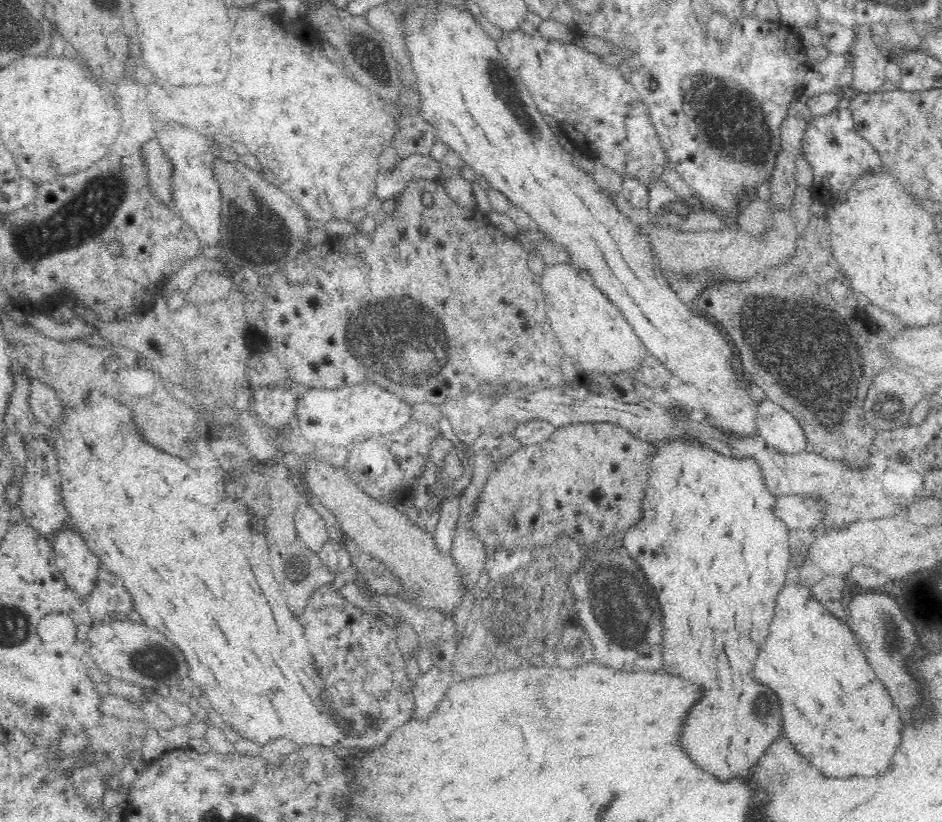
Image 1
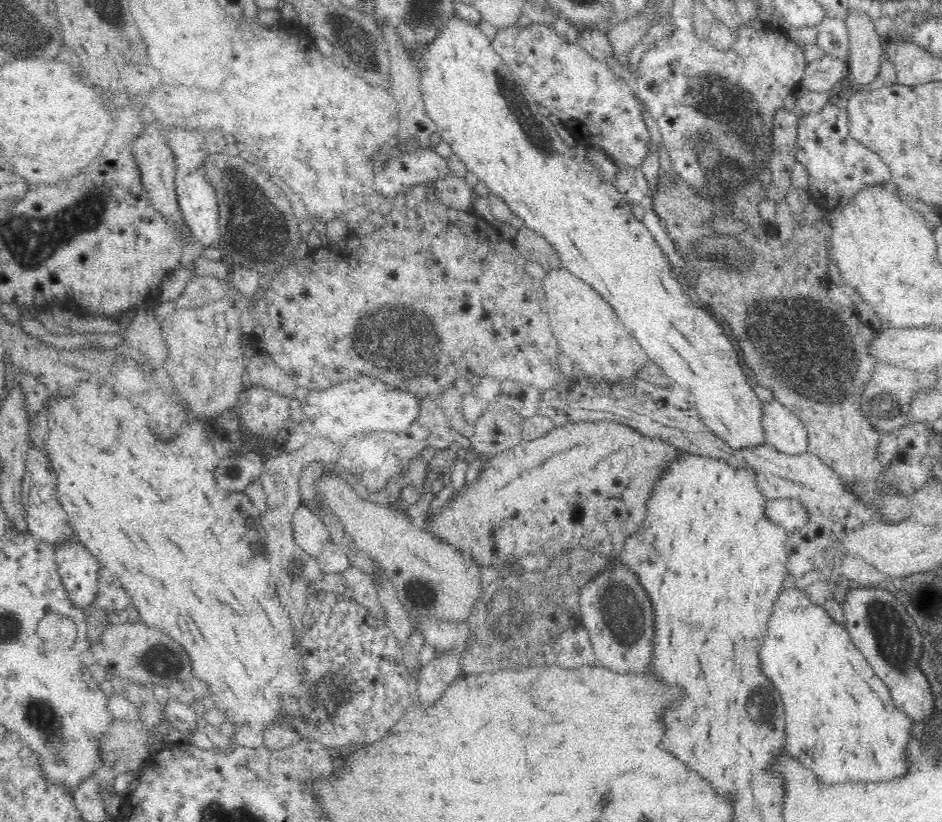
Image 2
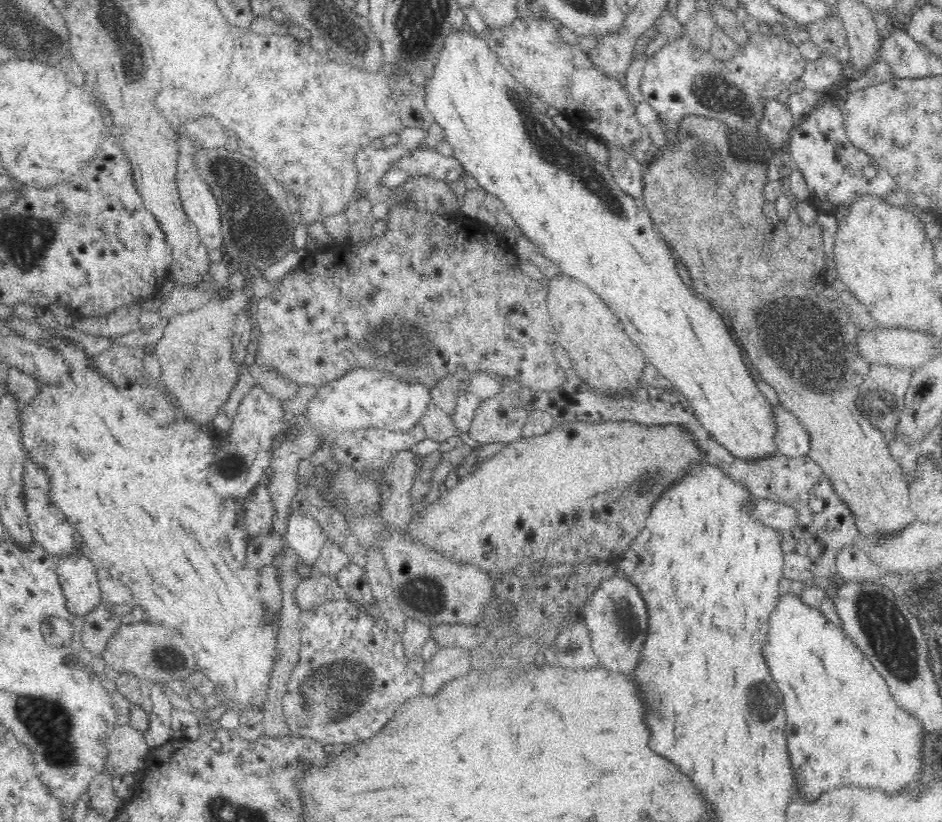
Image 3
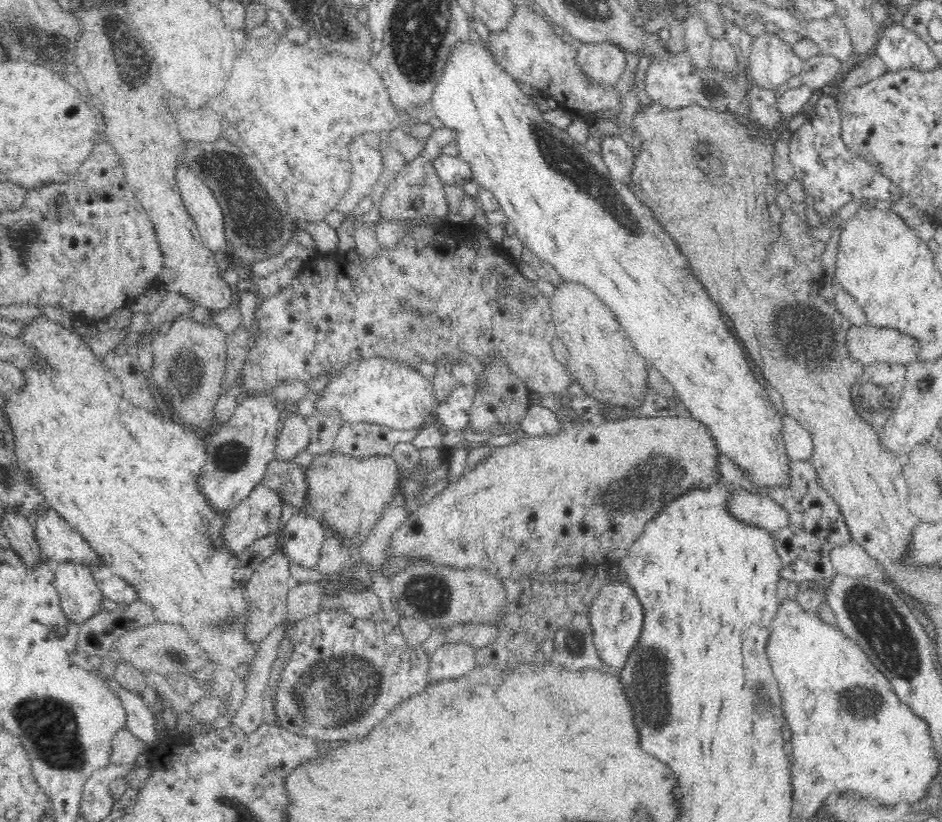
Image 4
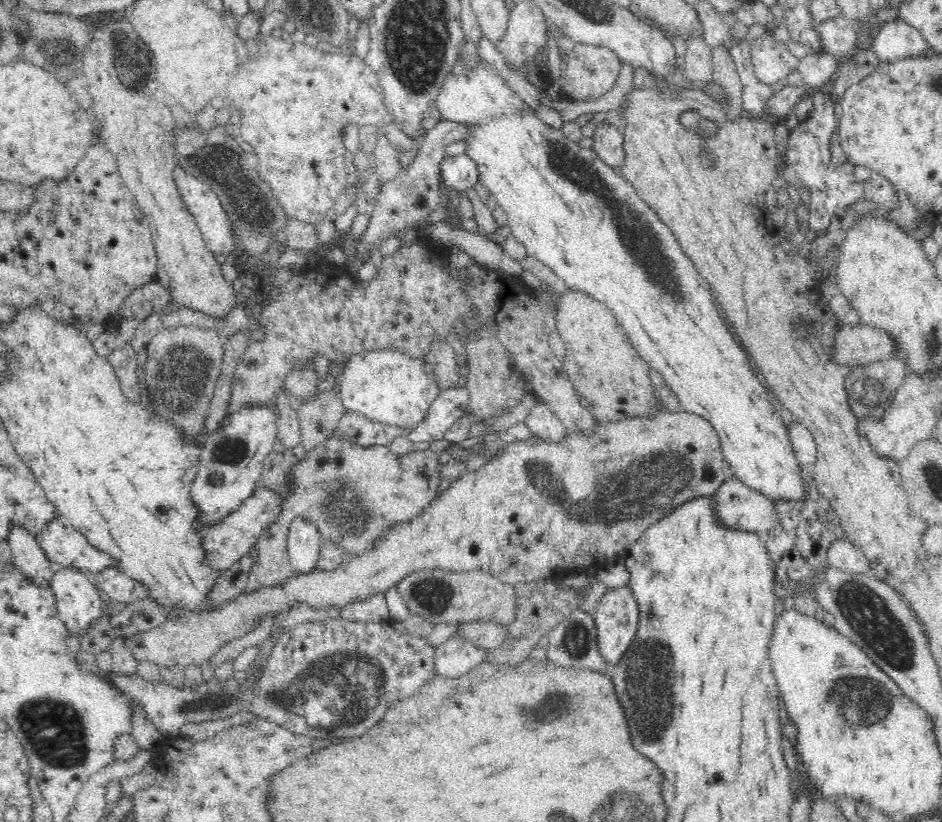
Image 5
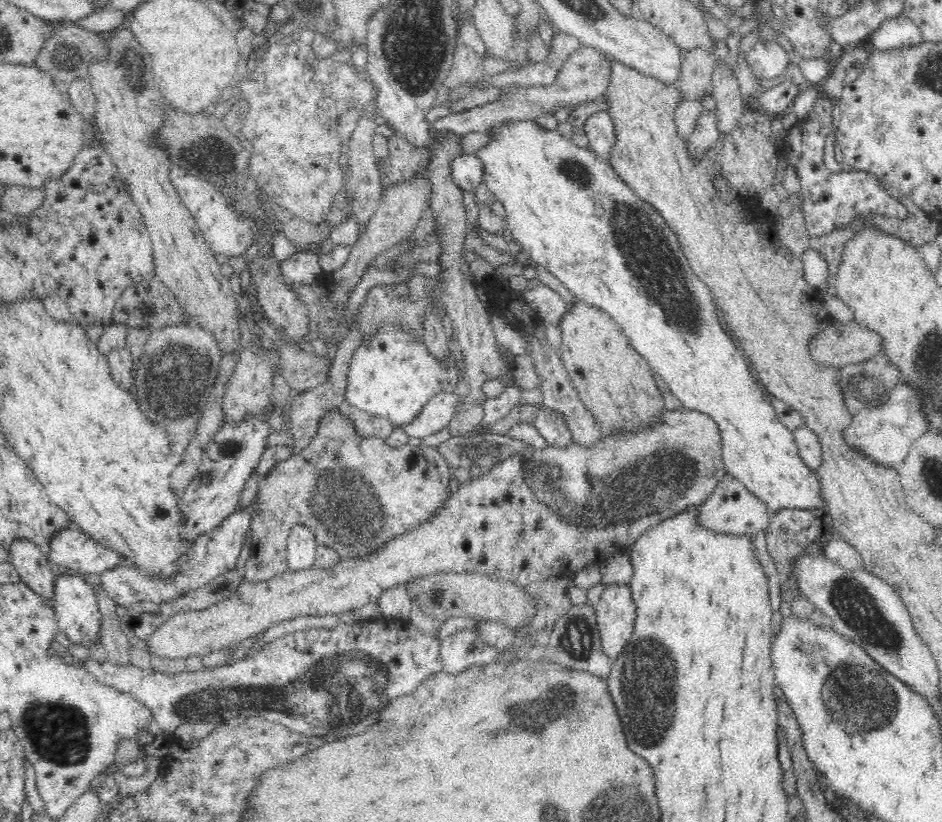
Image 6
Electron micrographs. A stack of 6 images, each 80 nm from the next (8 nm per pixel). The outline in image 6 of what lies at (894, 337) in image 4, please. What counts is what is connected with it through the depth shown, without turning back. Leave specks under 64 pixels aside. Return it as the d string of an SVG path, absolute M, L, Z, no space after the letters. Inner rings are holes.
M851 321L847 324L833 322L828 325L815 339L811 340L809 347L811 355L819 364L841 368L847 364L859 365L877 354L882 354L882 343L882 337L877 332Z

